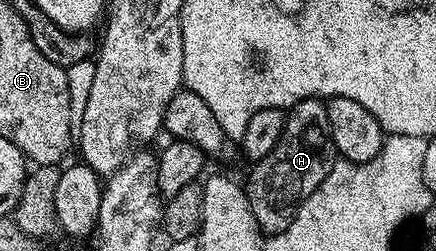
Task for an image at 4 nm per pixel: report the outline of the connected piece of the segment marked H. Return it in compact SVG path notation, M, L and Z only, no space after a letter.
M306 98L286 111L287 123L277 148L257 163L245 189L252 202L253 215L264 235L279 234L295 217L299 203L308 198L329 176L337 160L335 140L327 120L327 102L321 98Z

